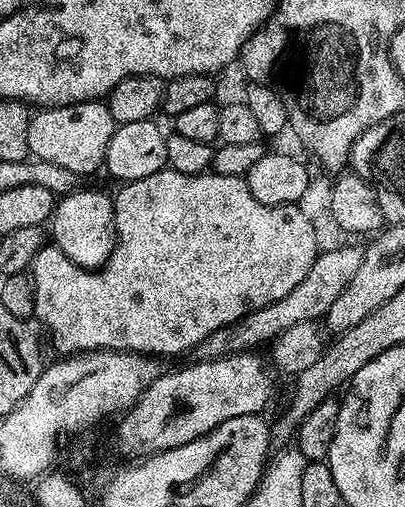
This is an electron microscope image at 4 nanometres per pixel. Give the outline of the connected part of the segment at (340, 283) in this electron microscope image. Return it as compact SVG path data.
M329 249L318 252L315 263L307 275L295 286L295 291L283 295L283 299L275 299L267 307L259 307L247 315L240 317L235 323L219 327L219 331L211 331L207 339L197 344L195 350L196 360L214 361L220 357L230 357L236 353L248 353L256 350L256 345L271 343L287 327L295 327L295 323L316 322L324 318L331 307L331 303L339 297L347 287L347 283L359 271L362 250L358 249Z

